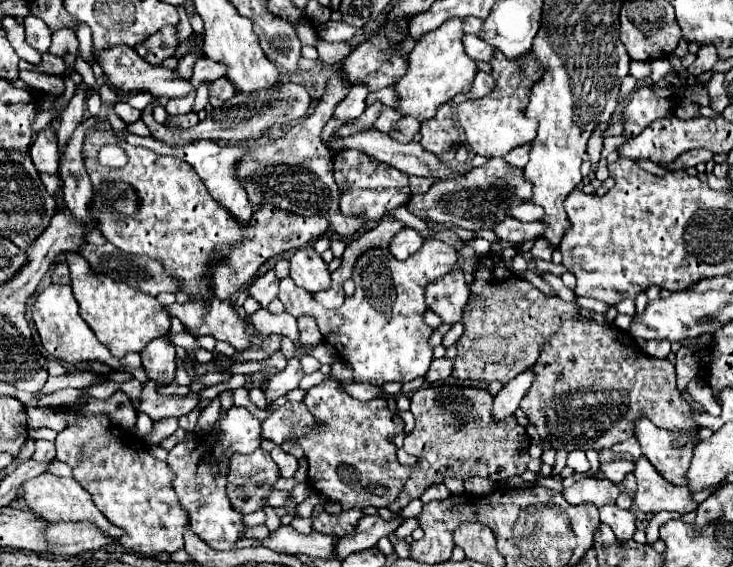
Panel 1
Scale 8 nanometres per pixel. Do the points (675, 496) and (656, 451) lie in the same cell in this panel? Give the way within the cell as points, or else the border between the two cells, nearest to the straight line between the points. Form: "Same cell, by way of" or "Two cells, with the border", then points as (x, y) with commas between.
Two cells, with the border (643, 455), (657, 469), (661, 477), (670, 481), (673, 485), (686, 486)

